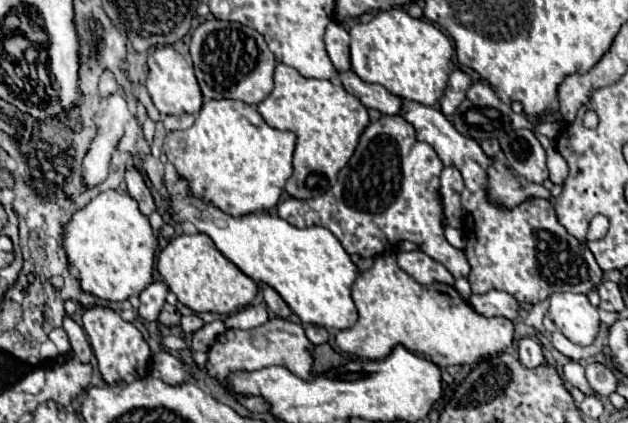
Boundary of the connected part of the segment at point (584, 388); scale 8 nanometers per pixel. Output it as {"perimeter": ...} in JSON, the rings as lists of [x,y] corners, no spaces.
{"perimeter":[[[569,361],[563,367],[563,377],[571,381],[571,385],[575,385],[583,395],[597,395],[597,393],[591,393],[591,385],[587,385],[587,379],[583,377],[583,367],[579,363]]]}

